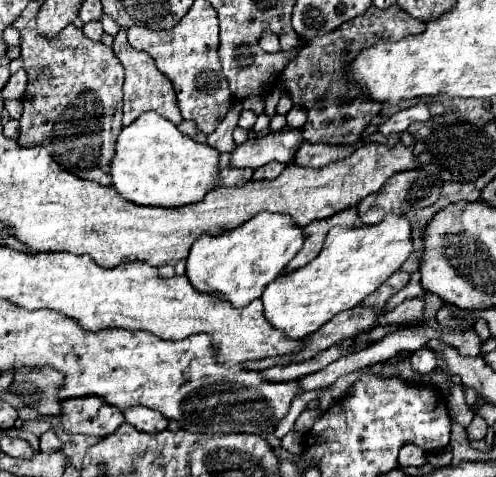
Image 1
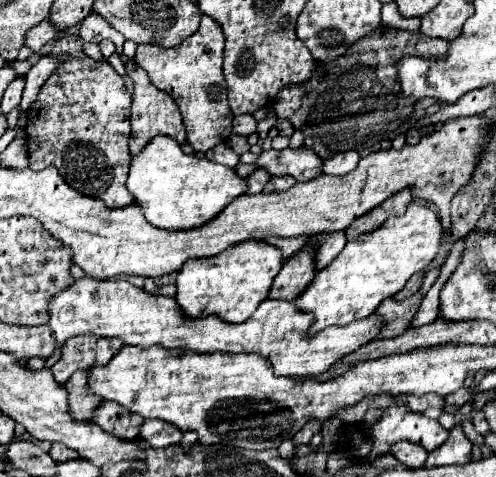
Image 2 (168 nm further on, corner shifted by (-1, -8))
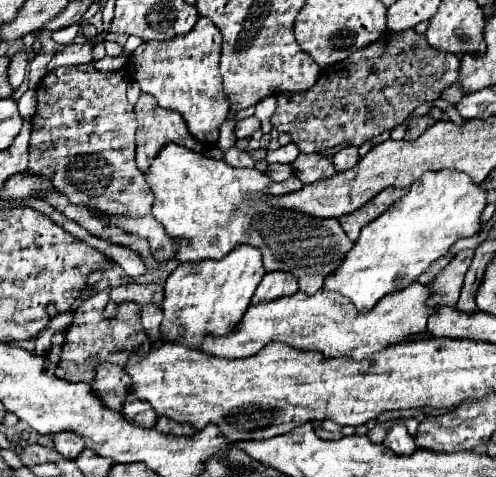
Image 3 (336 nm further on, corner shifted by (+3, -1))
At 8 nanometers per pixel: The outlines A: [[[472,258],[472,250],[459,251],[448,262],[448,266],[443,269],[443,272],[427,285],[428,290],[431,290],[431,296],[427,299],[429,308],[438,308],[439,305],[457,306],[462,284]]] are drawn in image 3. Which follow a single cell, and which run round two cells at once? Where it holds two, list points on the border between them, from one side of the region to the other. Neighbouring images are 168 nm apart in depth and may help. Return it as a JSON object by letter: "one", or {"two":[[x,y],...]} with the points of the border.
{"A":"one"}

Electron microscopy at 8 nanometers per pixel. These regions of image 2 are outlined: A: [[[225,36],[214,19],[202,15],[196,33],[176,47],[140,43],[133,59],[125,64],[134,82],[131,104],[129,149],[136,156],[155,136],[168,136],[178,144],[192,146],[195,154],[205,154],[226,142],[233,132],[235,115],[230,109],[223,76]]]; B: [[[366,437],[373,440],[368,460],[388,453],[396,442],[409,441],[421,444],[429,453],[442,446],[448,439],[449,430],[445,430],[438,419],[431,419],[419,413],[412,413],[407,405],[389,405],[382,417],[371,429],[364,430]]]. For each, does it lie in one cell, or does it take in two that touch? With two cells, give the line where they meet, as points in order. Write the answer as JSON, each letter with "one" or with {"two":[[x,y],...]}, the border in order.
{"A":{"two":[[133,59],[149,81],[175,103],[187,140]]},"B":"one"}

